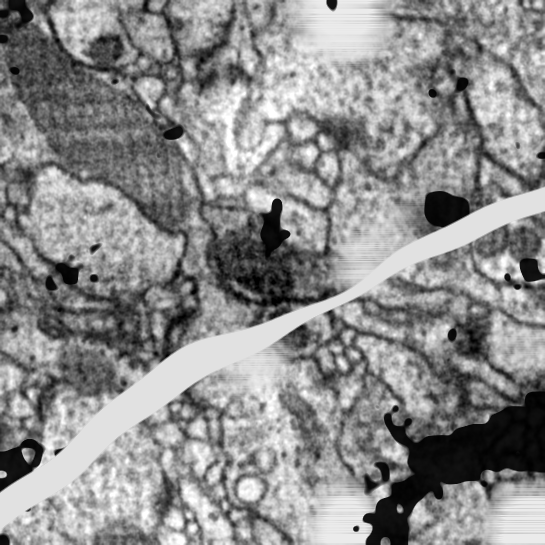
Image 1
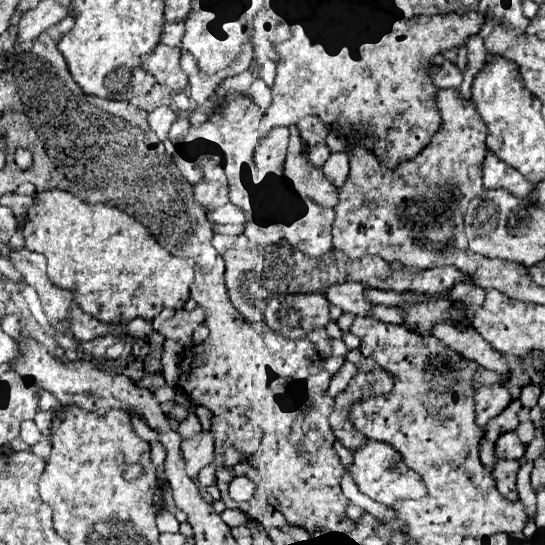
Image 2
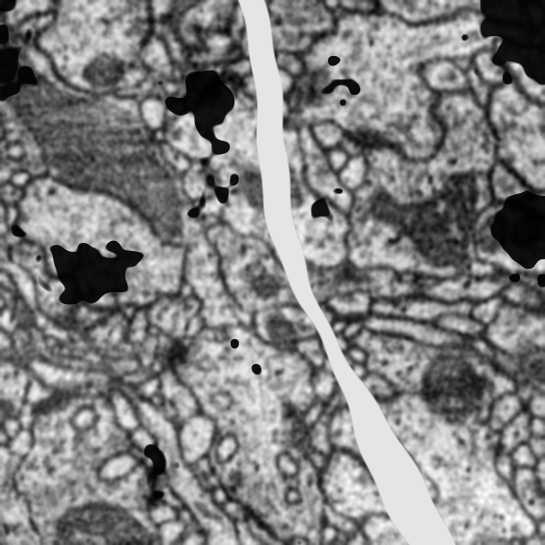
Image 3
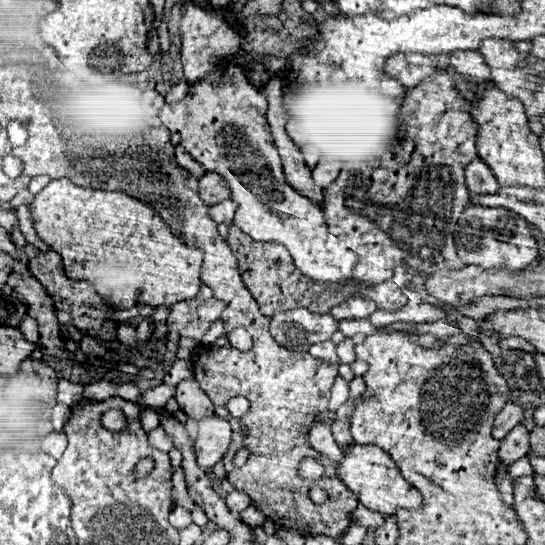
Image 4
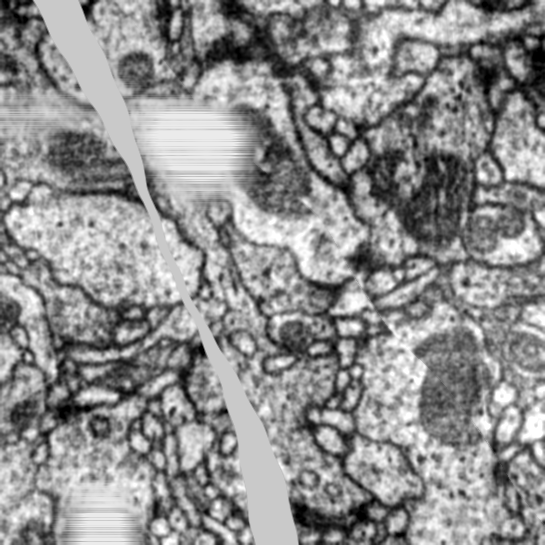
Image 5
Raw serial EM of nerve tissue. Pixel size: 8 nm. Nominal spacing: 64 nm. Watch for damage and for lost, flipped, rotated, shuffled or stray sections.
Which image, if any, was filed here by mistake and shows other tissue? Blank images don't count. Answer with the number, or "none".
none

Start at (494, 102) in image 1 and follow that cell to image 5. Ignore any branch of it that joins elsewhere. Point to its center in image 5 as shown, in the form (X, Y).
(529, 156)

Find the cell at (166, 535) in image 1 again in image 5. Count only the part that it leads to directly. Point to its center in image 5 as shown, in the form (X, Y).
(171, 543)

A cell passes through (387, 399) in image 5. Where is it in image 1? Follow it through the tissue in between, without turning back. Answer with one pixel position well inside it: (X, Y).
(466, 515)

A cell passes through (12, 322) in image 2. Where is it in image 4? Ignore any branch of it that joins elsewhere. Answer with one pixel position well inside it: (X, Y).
(30, 328)

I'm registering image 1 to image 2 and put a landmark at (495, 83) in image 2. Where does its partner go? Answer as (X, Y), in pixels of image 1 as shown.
(492, 90)

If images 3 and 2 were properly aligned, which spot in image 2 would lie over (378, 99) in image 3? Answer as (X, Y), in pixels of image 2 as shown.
(363, 92)

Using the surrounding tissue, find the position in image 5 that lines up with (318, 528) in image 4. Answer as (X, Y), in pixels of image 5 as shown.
(334, 523)

